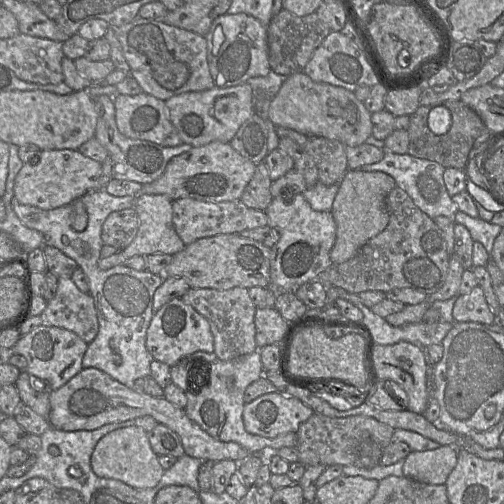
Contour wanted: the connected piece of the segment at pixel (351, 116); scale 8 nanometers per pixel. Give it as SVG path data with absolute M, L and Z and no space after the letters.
M303 72L288 76L268 107L269 119L277 127L308 136L336 140L345 146L359 146L372 135L371 114L354 91L313 81Z

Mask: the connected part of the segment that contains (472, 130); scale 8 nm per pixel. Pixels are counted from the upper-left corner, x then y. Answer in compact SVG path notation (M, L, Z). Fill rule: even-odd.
M445 100L427 106L420 105L417 110L409 116L409 120L408 154L420 159L437 162L444 168L465 170L471 156L494 139L491 131L483 123L480 116L461 100ZM439 105L446 107L450 111L452 118L450 129L443 135L434 134L428 127L429 113Z

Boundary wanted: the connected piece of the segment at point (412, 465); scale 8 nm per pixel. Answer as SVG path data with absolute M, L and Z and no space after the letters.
M452 446L411 451L404 459L403 476L426 484L445 484L457 459L458 449Z

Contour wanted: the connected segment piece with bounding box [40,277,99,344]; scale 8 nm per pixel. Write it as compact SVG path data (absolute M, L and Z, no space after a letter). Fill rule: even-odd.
M58 277L56 293L40 316L44 325L70 330L87 344L99 330L93 297L82 292L71 278Z

